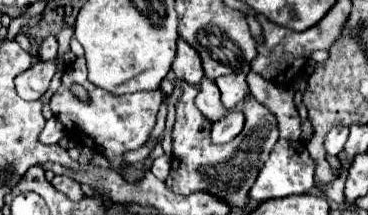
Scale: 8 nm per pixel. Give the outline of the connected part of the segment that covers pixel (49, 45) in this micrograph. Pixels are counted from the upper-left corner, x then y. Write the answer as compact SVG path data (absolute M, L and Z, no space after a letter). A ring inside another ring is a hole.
M48 35L48 37L44 39L38 55L40 55L44 61L50 61L50 59L56 57L56 51L58 51L58 41L56 41L54 35Z

